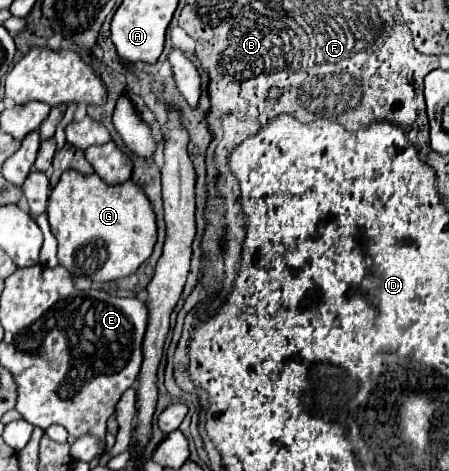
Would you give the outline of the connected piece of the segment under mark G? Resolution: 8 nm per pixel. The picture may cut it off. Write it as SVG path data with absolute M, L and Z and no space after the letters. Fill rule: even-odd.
M67 171L61 175L57 187L49 197L47 213L49 213L51 233L59 243L57 247L59 265L63 265L73 277L89 277L91 281L97 283L115 281L135 273L137 267L151 255L157 239L155 213L151 209L151 203L145 197L143 189L131 181L119 185L107 185L97 173L81 175L77 171Z

